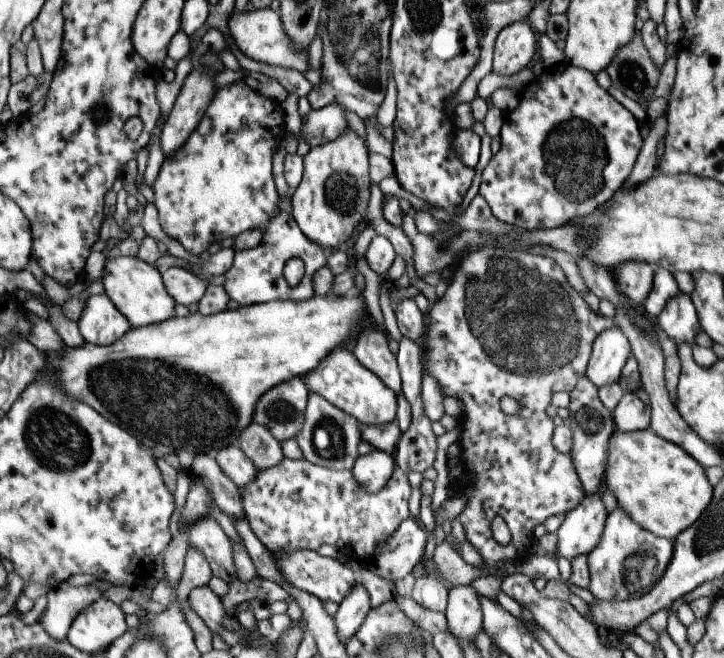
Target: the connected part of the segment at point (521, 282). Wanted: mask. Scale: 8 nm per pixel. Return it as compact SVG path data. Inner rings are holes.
M483 246L483 248L466 252L454 263L448 272L450 275L446 279L447 289L439 300L435 300L435 304L430 304L431 308L427 312L421 348L425 350L424 356L427 356L427 364L425 364L427 374L431 378L435 378L439 390L445 394L445 397L456 398L461 400L461 404L463 404L463 412L458 422L460 430L459 434L457 434L457 442L459 444L459 460L463 464L464 475L462 479L457 480L451 487L451 493L463 496L465 498L465 506L463 506L463 511L456 518L463 527L465 539L475 548L475 551L483 558L483 561L496 565L500 561L508 562L515 560L515 558L527 556L531 543L534 540L532 534L534 527L543 523L549 516L567 514L571 508L575 508L583 500L584 493L573 464L571 464L569 454L559 453L551 446L554 426L552 419L545 414L545 408L550 405L549 402L551 402L552 394L556 392L569 393L575 387L579 378L584 377L597 330L606 328L607 325L611 326L614 323L613 321L603 321L596 312L592 312L583 301L582 296L571 288L567 278L559 269L559 266L555 264L555 260L545 256L535 256L535 254L529 254L529 252L517 252L515 248L513 250L505 250L505 248L495 248L495 246ZM501 396L513 398L519 404L519 410L511 416L503 414L499 410ZM497 514L504 519L509 530L510 539L505 545L497 544L493 540L490 530L491 520Z

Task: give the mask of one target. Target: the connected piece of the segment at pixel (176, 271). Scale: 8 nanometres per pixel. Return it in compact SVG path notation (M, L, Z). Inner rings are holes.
M168 267L160 271L163 286L177 305L187 307L203 297L206 283L193 272L180 267Z

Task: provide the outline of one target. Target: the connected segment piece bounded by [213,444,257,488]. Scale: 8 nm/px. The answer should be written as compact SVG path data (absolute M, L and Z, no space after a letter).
M237 444L221 448L213 458L219 469L235 484L235 487L243 488L245 484L255 480L257 470Z

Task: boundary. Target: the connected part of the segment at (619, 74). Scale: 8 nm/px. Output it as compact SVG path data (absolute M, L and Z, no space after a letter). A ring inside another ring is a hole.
M639 31L613 54L605 72L609 74L612 88L621 90L642 107L647 107L648 98L653 98L660 75L660 69L649 58L642 44Z

